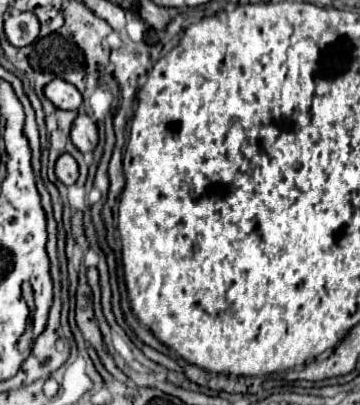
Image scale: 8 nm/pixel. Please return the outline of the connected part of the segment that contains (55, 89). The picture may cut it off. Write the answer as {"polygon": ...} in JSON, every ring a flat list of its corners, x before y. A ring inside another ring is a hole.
{"polygon":[[55,78,45,86,45,96,61,110,77,110,83,104,81,92,61,78]]}

